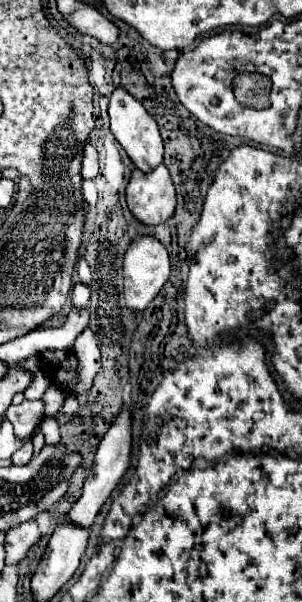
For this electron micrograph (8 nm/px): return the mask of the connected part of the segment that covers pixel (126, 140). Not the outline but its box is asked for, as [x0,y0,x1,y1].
[109,87,163,173]

